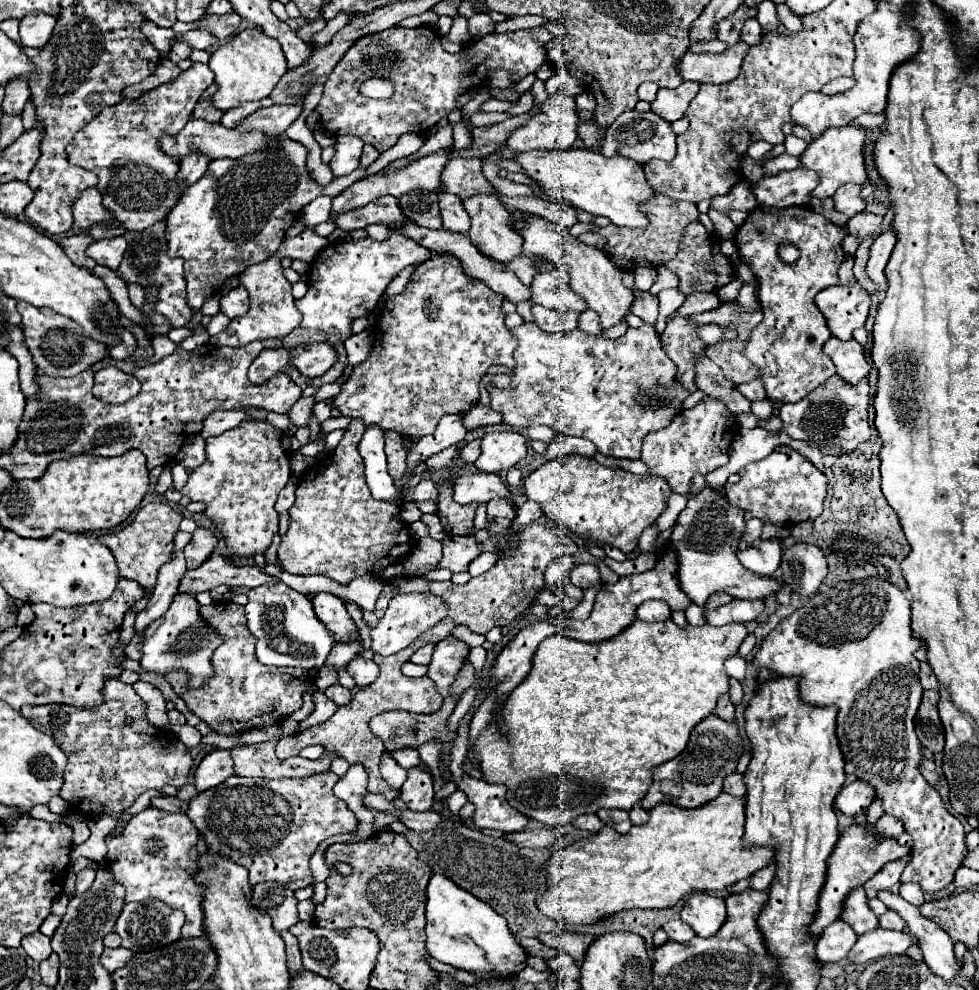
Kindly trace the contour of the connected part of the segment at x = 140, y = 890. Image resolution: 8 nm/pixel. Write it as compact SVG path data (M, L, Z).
M147 807L135 815L123 835L107 839L107 867L113 869L117 881L127 889L125 901L143 901L145 897L157 897L169 907L177 907L185 913L183 937L203 935L201 913L201 885L195 883L197 873L197 841L199 833L185 813L165 813L155 807Z

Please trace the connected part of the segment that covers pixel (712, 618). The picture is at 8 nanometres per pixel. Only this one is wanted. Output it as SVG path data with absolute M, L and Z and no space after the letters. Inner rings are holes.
M733 599L717 609L705 609L709 625L727 625L727 623L749 623L757 619L763 611L761 599Z

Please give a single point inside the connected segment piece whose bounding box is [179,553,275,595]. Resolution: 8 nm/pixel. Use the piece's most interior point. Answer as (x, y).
(217, 570)

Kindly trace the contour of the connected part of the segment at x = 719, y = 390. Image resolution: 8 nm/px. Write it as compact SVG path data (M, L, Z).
M699 357L695 369L697 369L697 377L695 377L697 389L701 389L709 397L719 399L721 403L725 403L725 407L733 415L751 411L751 403L735 387L731 387L731 379L727 379L723 375L723 371L711 359Z

